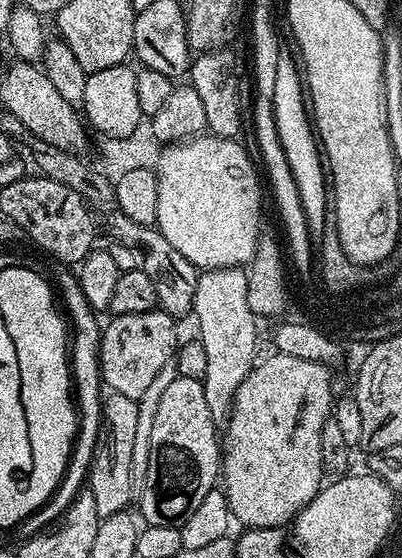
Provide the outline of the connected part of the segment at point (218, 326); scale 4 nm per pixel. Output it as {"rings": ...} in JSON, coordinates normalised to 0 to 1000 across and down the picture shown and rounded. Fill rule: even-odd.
{"rings":[[[567,477],[542,484],[505,484],[488,493],[480,516],[478,568],[490,568],[495,611],[515,629],[515,667],[507,674],[510,694],[505,711],[515,717],[515,733],[525,737],[530,756],[542,763],[570,754],[570,740],[585,717],[585,703],[595,703],[595,688],[604,688],[612,674],[627,667],[642,647],[639,634],[639,577],[642,565],[624,559],[624,545],[614,545],[614,489],[607,482]]]}

